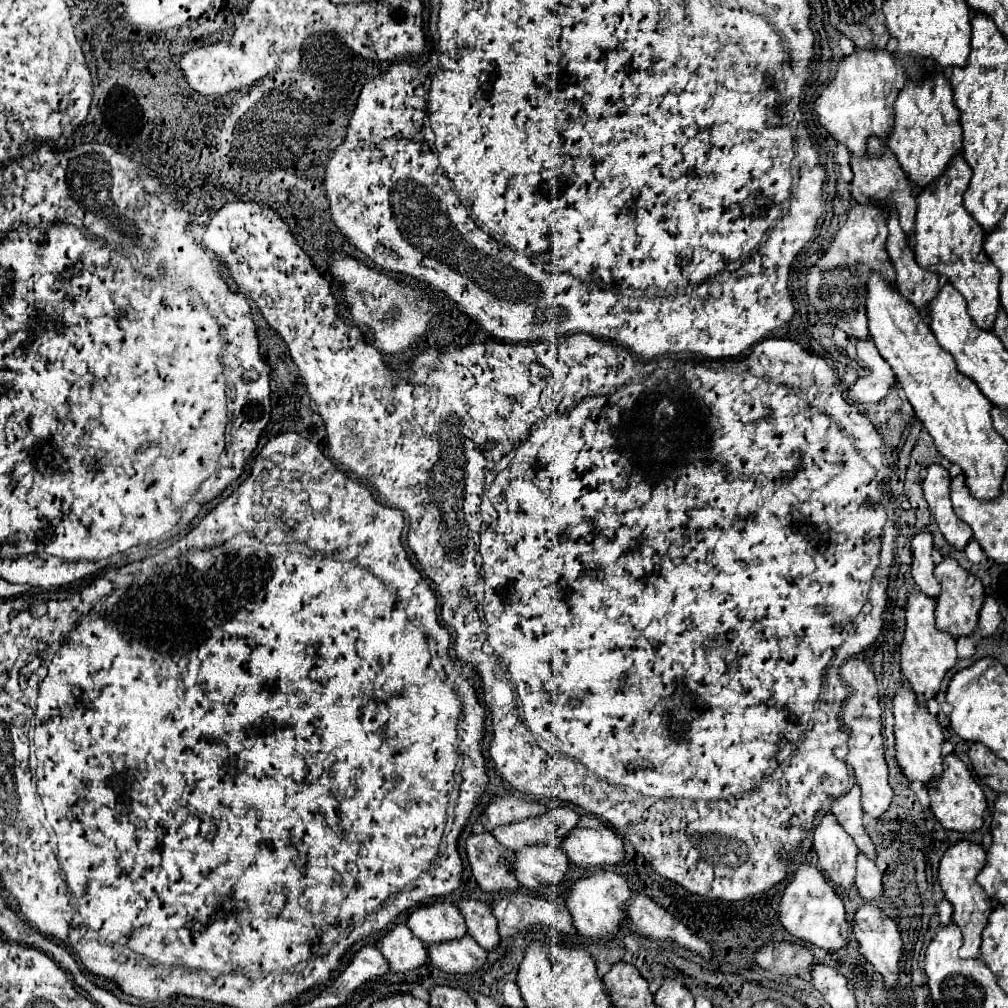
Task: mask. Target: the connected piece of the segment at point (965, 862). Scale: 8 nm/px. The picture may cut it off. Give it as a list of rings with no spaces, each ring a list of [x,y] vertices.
[[[958,840],[948,846],[948,850],[944,852],[940,860],[940,868],[938,868],[938,880],[940,880],[942,892],[954,908],[952,920],[960,926],[962,936],[964,936],[964,946],[960,948],[962,958],[976,958],[980,954],[980,932],[992,908],[992,900],[988,898],[984,888],[976,882],[976,874],[984,866],[984,860],[986,860],[986,850],[980,844],[972,840]]]

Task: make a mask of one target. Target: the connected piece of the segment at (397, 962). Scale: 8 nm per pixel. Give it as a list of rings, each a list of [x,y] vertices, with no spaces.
[[[404,924],[390,928],[374,946],[382,952],[392,972],[414,970],[426,962],[426,944]]]

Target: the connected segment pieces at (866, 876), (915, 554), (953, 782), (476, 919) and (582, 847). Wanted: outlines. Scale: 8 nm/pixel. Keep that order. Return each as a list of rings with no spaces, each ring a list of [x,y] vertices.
[[[858,852],[856,856],[856,886],[862,898],[874,900],[890,918],[898,916],[894,904],[886,904],[882,896],[882,874],[874,860],[870,860],[864,852]]]
[[[920,530],[912,536],[912,578],[920,592],[936,598],[940,594],[940,584],[932,574],[932,534],[930,530]]]
[[[956,754],[944,756],[942,768],[944,768],[942,776],[940,778],[932,778],[928,782],[930,808],[932,808],[934,816],[948,830],[958,830],[958,832],[978,830],[984,824],[982,818],[984,818],[984,810],[986,810],[986,798],[984,798],[982,788],[978,786],[978,782],[974,780],[974,776],[966,768],[966,764]]]
[[[460,900],[458,904],[458,910],[460,914],[464,916],[466,920],[466,926],[468,926],[468,934],[484,948],[484,950],[492,950],[498,942],[500,942],[500,936],[498,936],[498,924],[496,924],[496,918],[492,916],[492,910],[480,902],[480,900]]]
[[[580,816],[576,828],[570,830],[564,836],[562,850],[564,850],[564,854],[568,856],[570,862],[574,862],[576,866],[582,866],[582,868],[588,868],[588,866],[612,866],[612,864],[618,864],[624,858],[622,840],[594,816]]]

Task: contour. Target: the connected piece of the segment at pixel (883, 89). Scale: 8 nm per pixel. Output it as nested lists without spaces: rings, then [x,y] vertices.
[[[856,48],[852,54],[840,58],[834,80],[818,94],[814,110],[820,124],[842,142],[852,154],[866,152],[866,138],[878,136],[886,142],[886,136],[894,124],[894,100],[896,88],[896,60],[888,50],[880,48]]]

